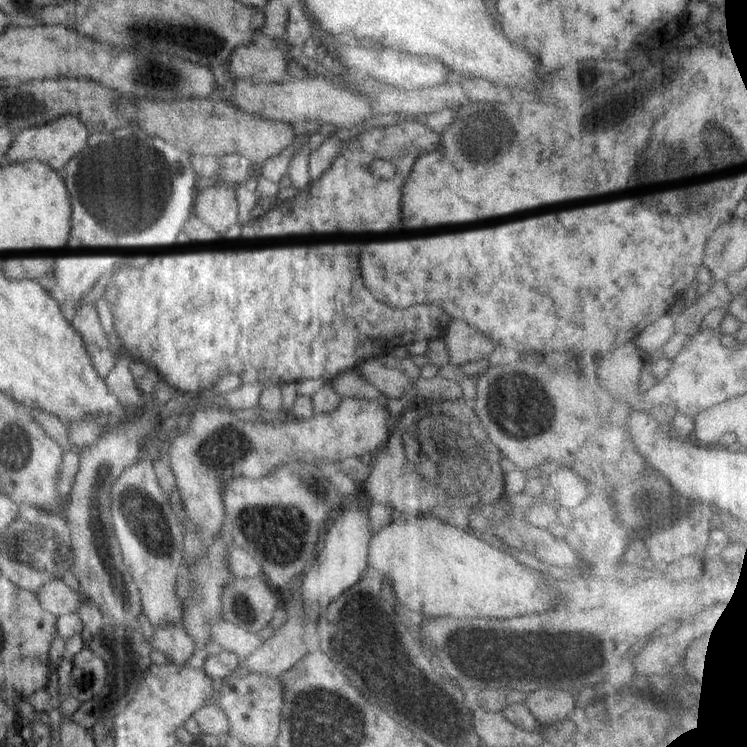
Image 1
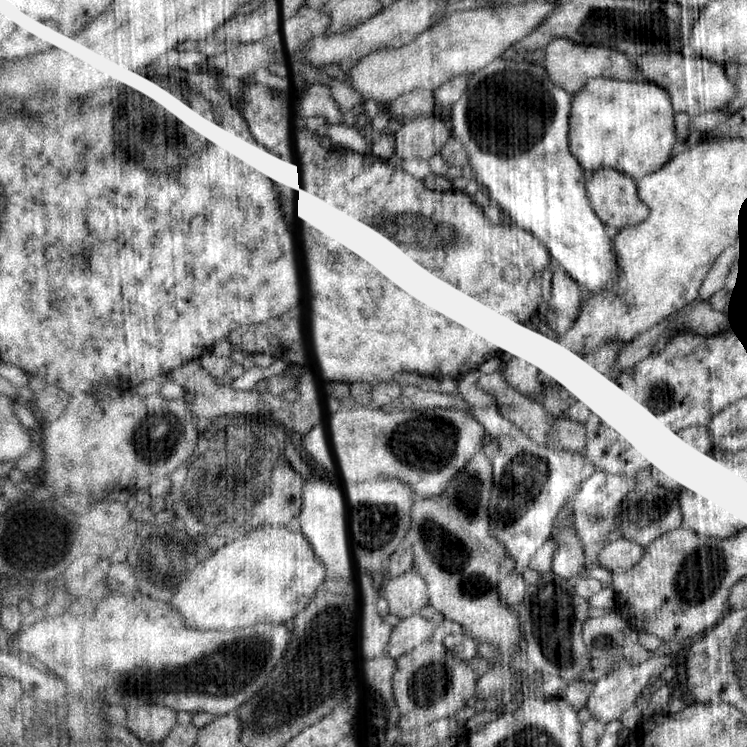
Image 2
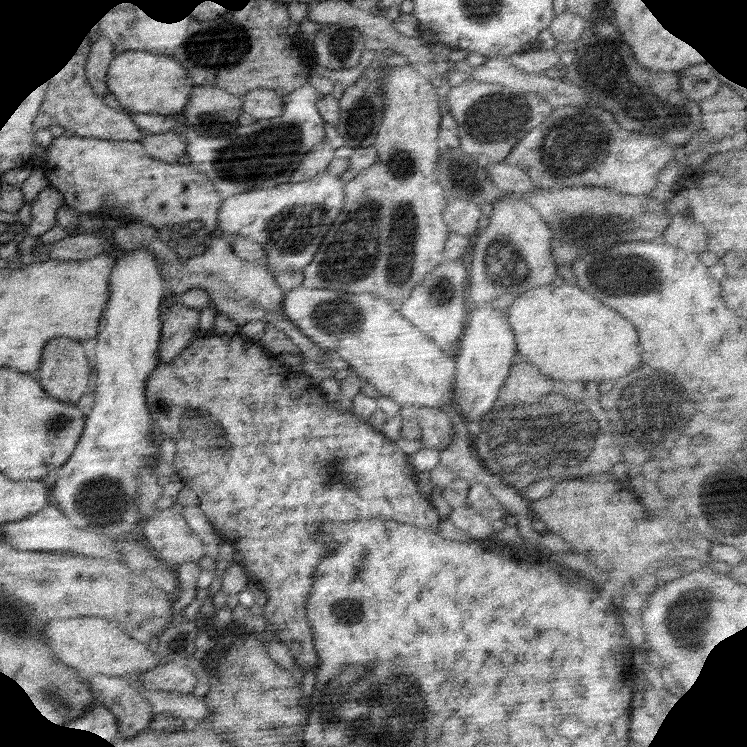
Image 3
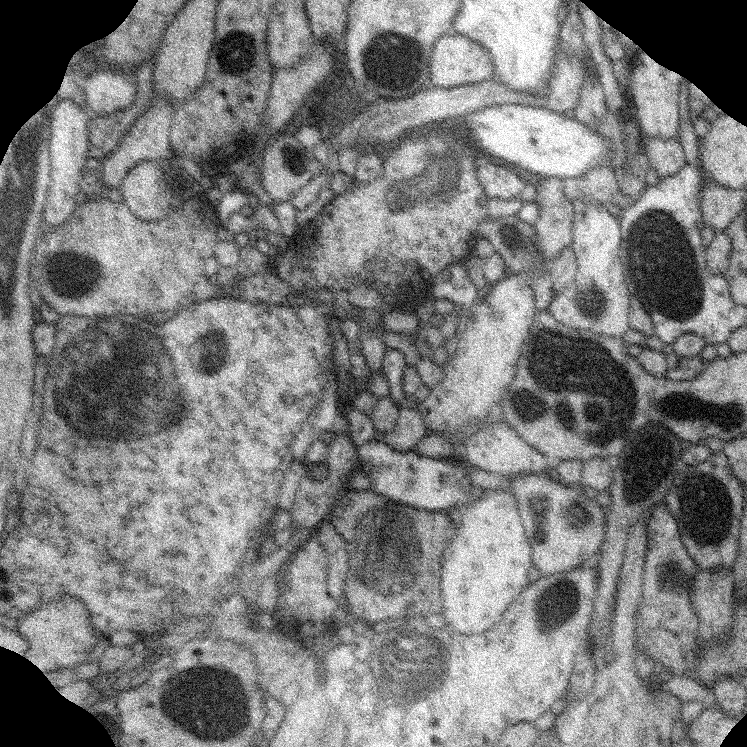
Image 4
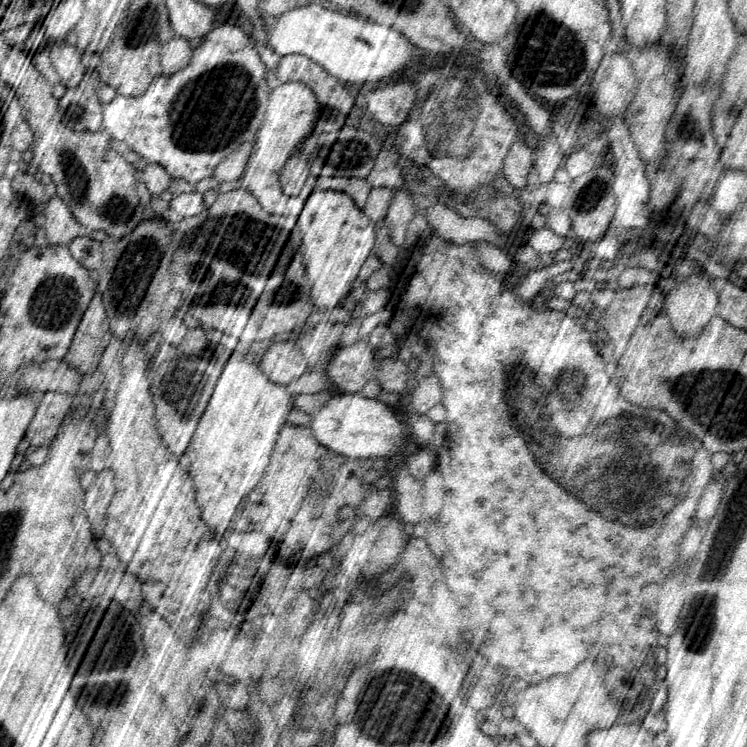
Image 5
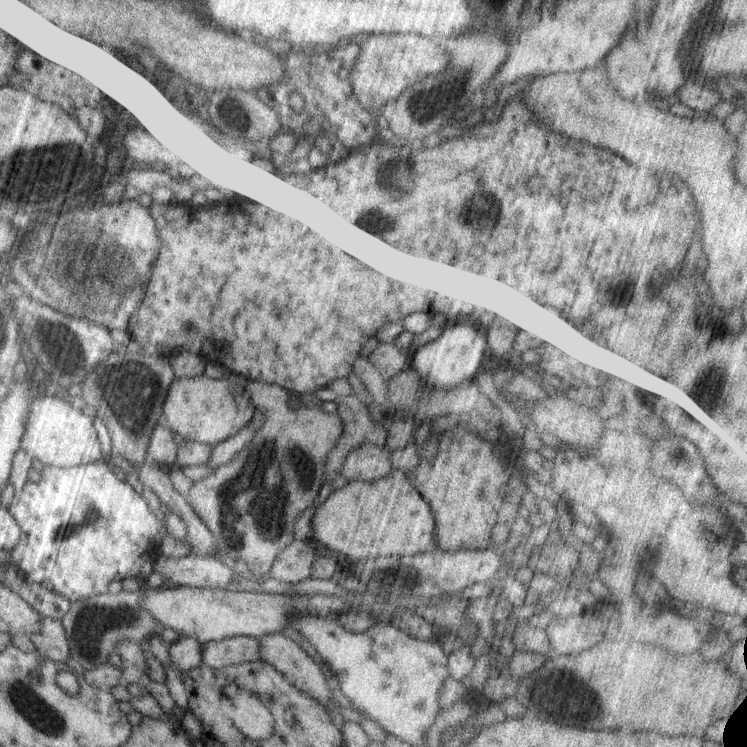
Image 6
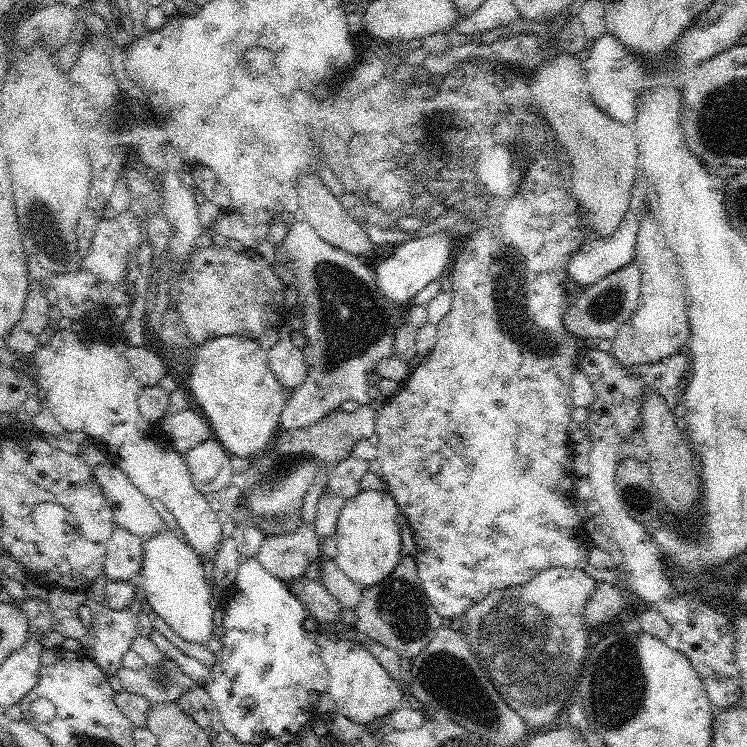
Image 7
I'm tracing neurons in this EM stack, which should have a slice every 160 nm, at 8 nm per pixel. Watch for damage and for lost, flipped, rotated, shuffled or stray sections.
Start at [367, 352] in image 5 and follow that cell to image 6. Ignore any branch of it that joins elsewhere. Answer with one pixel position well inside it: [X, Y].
[248, 505]

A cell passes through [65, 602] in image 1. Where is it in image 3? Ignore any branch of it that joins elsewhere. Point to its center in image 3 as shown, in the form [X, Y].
[263, 102]

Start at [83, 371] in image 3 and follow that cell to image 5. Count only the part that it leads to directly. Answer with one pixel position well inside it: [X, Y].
[487, 14]

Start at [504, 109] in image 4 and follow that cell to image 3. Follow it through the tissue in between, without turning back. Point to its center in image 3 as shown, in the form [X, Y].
[96, 485]

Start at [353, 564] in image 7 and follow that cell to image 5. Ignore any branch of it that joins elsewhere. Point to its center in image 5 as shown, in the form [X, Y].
[336, 237]

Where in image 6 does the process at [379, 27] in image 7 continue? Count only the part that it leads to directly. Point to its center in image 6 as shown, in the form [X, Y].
[700, 151]

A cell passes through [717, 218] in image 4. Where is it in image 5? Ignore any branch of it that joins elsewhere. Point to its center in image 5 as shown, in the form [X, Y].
[191, 18]

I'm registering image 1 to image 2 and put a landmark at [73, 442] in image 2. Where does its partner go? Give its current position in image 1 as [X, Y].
[601, 409]

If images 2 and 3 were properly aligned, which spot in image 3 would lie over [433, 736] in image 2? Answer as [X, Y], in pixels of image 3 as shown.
[531, 81]

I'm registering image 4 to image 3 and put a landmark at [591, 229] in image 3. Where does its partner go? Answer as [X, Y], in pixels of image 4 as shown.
[588, 601]

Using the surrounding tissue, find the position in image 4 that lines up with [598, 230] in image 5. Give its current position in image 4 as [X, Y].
[267, 187]

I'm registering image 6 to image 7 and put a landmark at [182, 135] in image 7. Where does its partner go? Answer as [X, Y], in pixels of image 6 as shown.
[626, 546]

